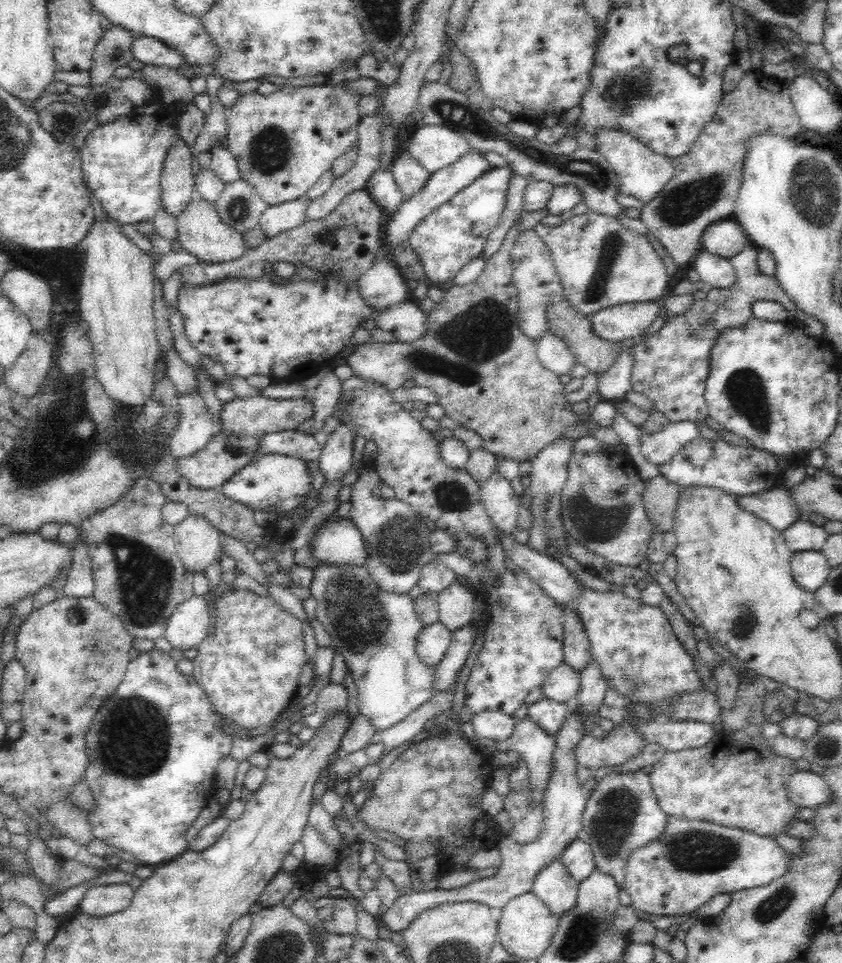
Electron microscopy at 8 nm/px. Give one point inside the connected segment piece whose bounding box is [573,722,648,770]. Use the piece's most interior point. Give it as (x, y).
(623, 742)

